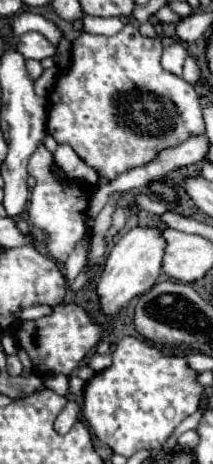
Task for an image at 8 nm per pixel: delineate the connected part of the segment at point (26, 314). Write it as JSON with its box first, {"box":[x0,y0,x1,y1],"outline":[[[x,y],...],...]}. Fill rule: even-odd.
{"box":[17,306,51,320],"outline":[[[31,306],[31,308],[25,308],[17,314],[17,320],[33,320],[33,318],[41,318],[45,314],[49,314],[51,306]]]}

